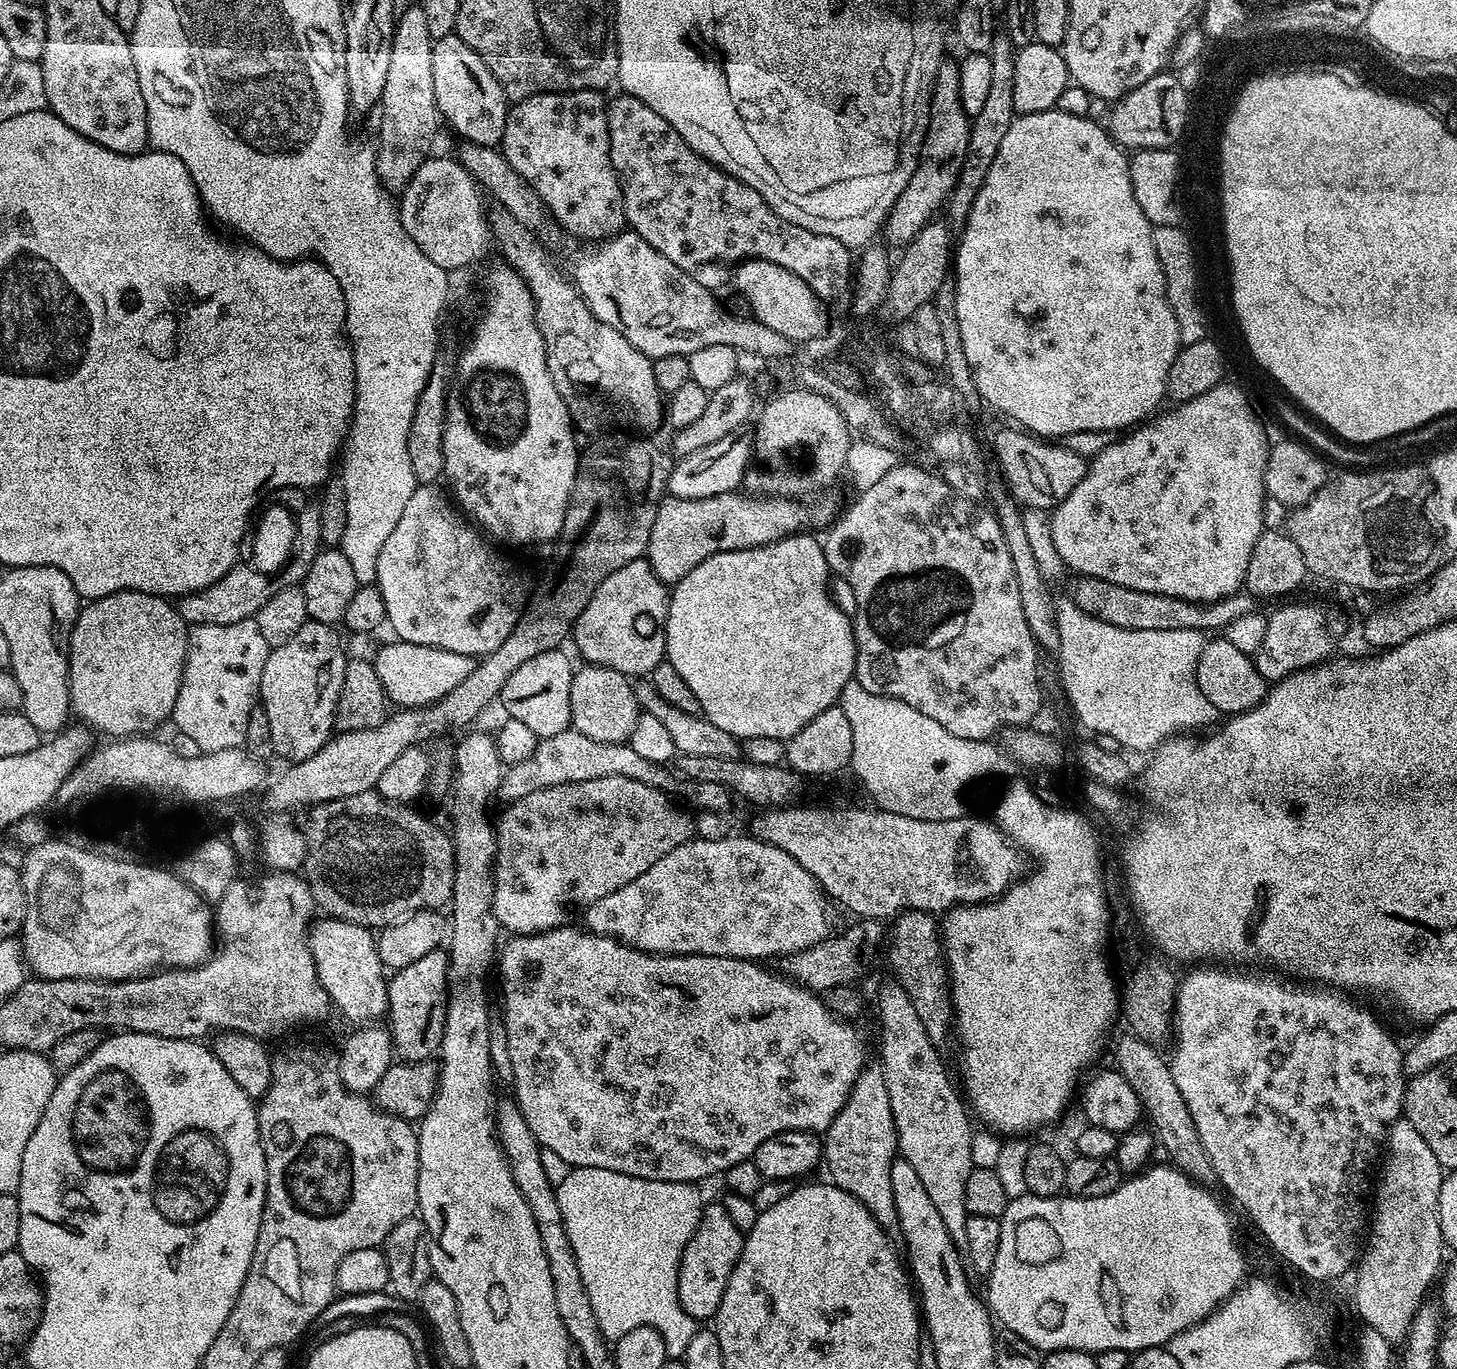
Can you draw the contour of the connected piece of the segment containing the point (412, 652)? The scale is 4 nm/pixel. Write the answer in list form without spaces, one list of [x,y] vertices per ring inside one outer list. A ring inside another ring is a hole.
[[[405,640],[391,643],[381,646],[380,653],[374,656],[374,663],[389,701],[400,710],[425,708],[427,704],[435,704],[450,694],[450,690],[458,690],[458,685],[470,678],[470,674],[474,674],[478,663],[477,657],[454,654],[454,650],[411,644]]]

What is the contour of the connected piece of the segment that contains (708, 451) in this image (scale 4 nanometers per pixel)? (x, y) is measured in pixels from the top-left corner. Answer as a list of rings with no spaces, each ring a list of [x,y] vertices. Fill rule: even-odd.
[[[741,430],[730,434],[722,438],[722,442],[714,442],[714,446],[706,446],[702,450],[696,450],[692,455],[677,459],[677,464],[673,463],[668,473],[667,495],[697,500],[737,491],[743,485],[744,473],[748,471],[753,460],[753,433]]]

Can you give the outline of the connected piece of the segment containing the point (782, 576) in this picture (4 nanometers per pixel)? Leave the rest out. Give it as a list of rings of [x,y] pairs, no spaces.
[[[797,534],[788,536],[785,540],[779,540],[774,544],[764,544],[760,548],[743,548],[742,550],[734,550],[733,552],[719,552],[710,558],[706,558],[698,566],[694,566],[694,570],[690,570],[690,574],[686,574],[686,578],[682,578],[671,589],[668,598],[668,617],[666,618],[666,626],[664,627],[664,638],[666,641],[666,660],[674,666],[674,670],[678,670],[678,674],[682,674],[682,679],[686,681],[686,686],[690,686],[690,690],[694,690],[694,698],[698,698],[700,710],[705,720],[714,722],[714,726],[718,726],[718,730],[726,730],[726,734],[739,738],[741,741],[750,738],[778,738],[787,741],[789,736],[798,734],[798,730],[802,730],[802,726],[806,726],[806,722],[810,722],[814,718],[818,718],[818,714],[822,714],[822,710],[833,707],[839,701],[842,690],[847,684],[853,683],[854,673],[856,670],[856,634],[854,631],[853,621],[832,601],[832,596],[828,593],[828,576],[830,577],[830,569],[826,558],[824,557],[824,545],[818,539],[808,536],[812,534]]]

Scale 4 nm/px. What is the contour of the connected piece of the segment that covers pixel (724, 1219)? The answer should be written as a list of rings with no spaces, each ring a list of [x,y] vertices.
[[[705,1203],[704,1216],[690,1238],[686,1250],[682,1250],[680,1269],[678,1270],[678,1302],[690,1318],[698,1322],[711,1321],[718,1306],[722,1306],[722,1294],[734,1274],[734,1266],[744,1249],[745,1233],[730,1222],[723,1203]]]

